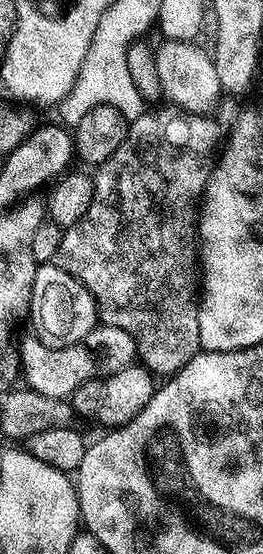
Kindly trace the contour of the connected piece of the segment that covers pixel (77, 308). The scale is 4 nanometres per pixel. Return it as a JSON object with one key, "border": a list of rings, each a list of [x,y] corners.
{"border":[[[56,263],[38,264],[35,279],[31,283],[27,317],[28,320],[33,320],[32,332],[48,349],[71,347],[83,340],[99,324],[97,304],[91,291],[87,291],[87,287],[79,283],[79,279],[60,269]]]}

